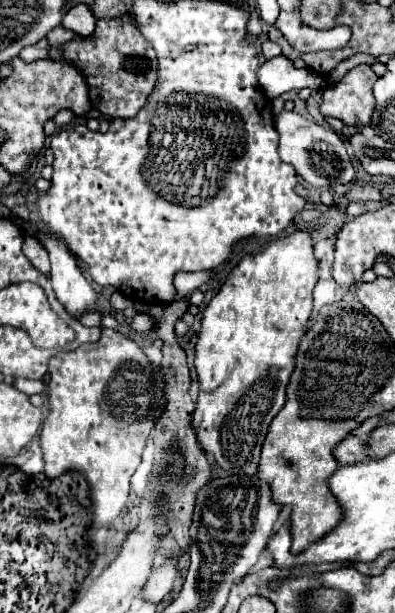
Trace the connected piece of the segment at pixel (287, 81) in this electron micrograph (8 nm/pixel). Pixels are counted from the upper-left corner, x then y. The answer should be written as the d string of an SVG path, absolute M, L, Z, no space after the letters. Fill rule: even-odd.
M275 56L257 70L257 80L269 98L277 98L289 90L319 90L323 74L317 74L309 68L295 68L295 64L289 58Z

